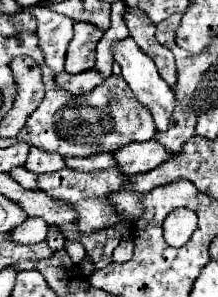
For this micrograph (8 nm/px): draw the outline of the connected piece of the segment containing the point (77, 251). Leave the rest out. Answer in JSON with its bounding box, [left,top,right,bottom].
[66,240,84,266]

